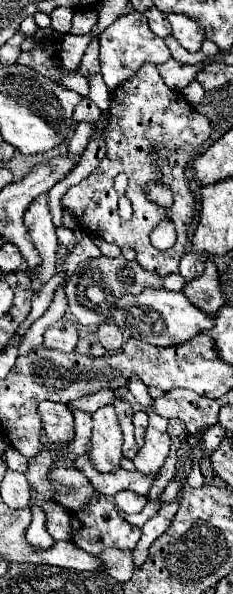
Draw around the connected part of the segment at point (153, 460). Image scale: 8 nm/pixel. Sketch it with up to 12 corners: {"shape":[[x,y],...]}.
{"shape":[[149,414],[145,444],[133,458],[143,474],[159,470],[171,448],[167,420]]}

